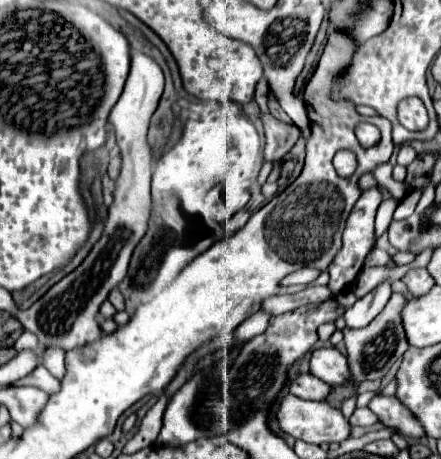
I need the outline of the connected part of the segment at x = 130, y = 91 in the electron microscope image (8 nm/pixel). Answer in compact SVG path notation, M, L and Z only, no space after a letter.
M132 52L132 66L130 66L130 74L128 74L124 92L122 92L120 100L116 102L116 106L110 112L110 124L114 126L116 142L118 142L118 146L122 150L122 170L120 170L120 176L116 178L116 188L114 188L114 194L112 194L114 196L114 202L108 206L108 216L104 220L104 232L102 232L100 240L92 246L90 254L84 258L84 262L74 272L70 272L58 284L54 284L28 310L18 310L16 312L16 318L22 322L24 330L36 334L38 344L40 344L40 350L36 350L38 356L40 356L40 352L44 348L62 348L64 352L68 352L68 350L80 348L84 344L92 344L92 342L100 340L100 336L102 336L100 324L96 320L98 310L100 310L102 302L108 298L110 290L116 288L124 280L124 276L128 272L130 256L132 256L134 248L138 246L138 242L142 240L142 236L148 230L148 218L150 218L150 208L152 208L150 206L152 152L150 152L150 146L146 142L146 130L148 130L148 122L150 122L154 110L158 108L158 100L162 96L162 90L164 90L164 74L162 74L160 66L150 56L146 56L142 52Z

